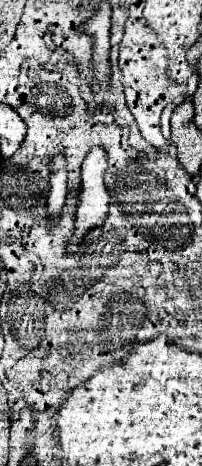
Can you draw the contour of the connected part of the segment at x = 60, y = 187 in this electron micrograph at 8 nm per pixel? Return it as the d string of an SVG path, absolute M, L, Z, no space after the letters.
M56 156L50 176L50 194L48 194L48 218L56 220L60 216L60 208L66 196L66 164L62 156Z

